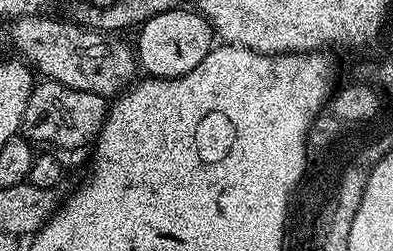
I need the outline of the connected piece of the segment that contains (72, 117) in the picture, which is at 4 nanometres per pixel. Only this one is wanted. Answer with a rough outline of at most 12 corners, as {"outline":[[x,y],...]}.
{"outline":[[43,79],[22,136],[56,150],[90,146],[108,98]]}

